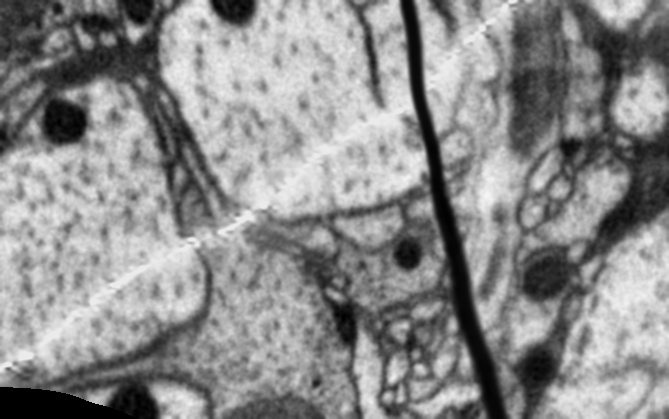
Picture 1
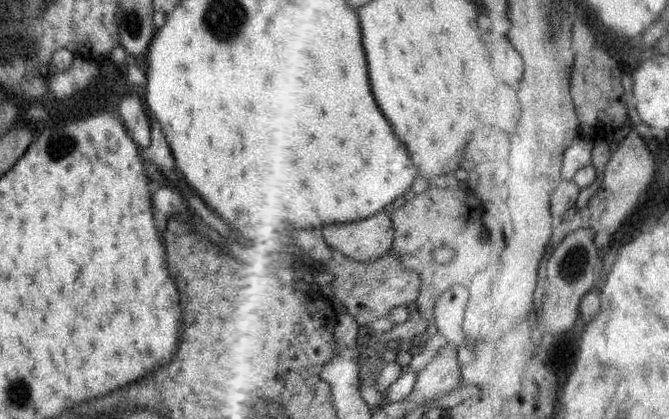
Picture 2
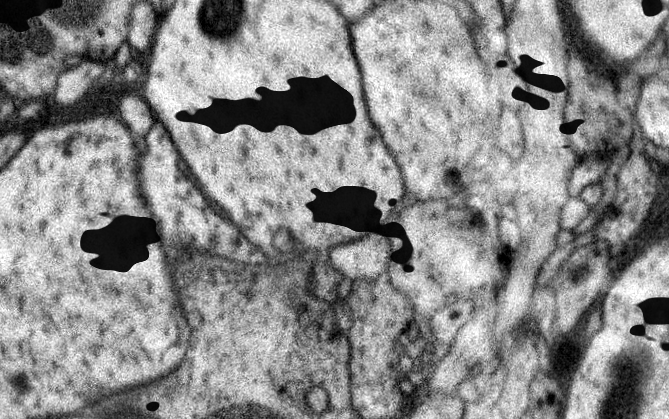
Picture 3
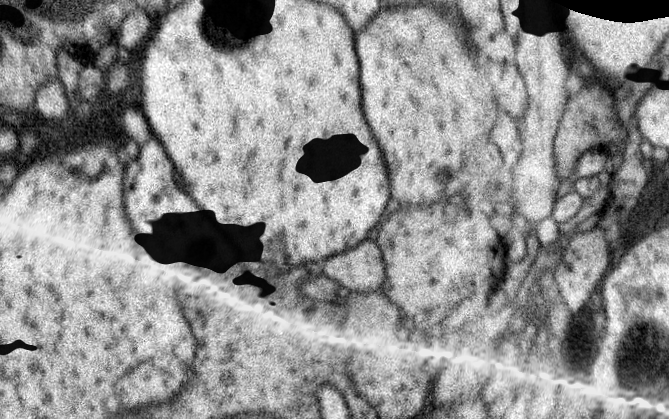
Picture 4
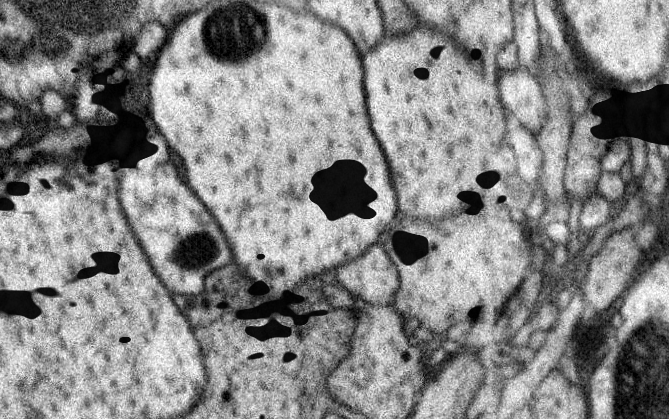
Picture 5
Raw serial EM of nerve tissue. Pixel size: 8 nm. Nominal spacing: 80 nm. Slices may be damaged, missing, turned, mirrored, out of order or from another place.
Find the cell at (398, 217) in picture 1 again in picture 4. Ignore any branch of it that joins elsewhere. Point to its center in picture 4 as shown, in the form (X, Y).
(362, 270)

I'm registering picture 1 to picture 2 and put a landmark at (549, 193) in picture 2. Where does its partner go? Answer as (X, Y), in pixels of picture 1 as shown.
(529, 202)

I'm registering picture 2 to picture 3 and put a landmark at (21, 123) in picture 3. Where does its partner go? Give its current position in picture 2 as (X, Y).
(18, 140)

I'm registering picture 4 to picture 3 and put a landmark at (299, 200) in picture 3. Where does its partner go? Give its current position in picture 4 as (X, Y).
(290, 204)

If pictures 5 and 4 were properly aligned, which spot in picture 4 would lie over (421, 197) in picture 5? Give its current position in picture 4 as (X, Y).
(413, 195)

